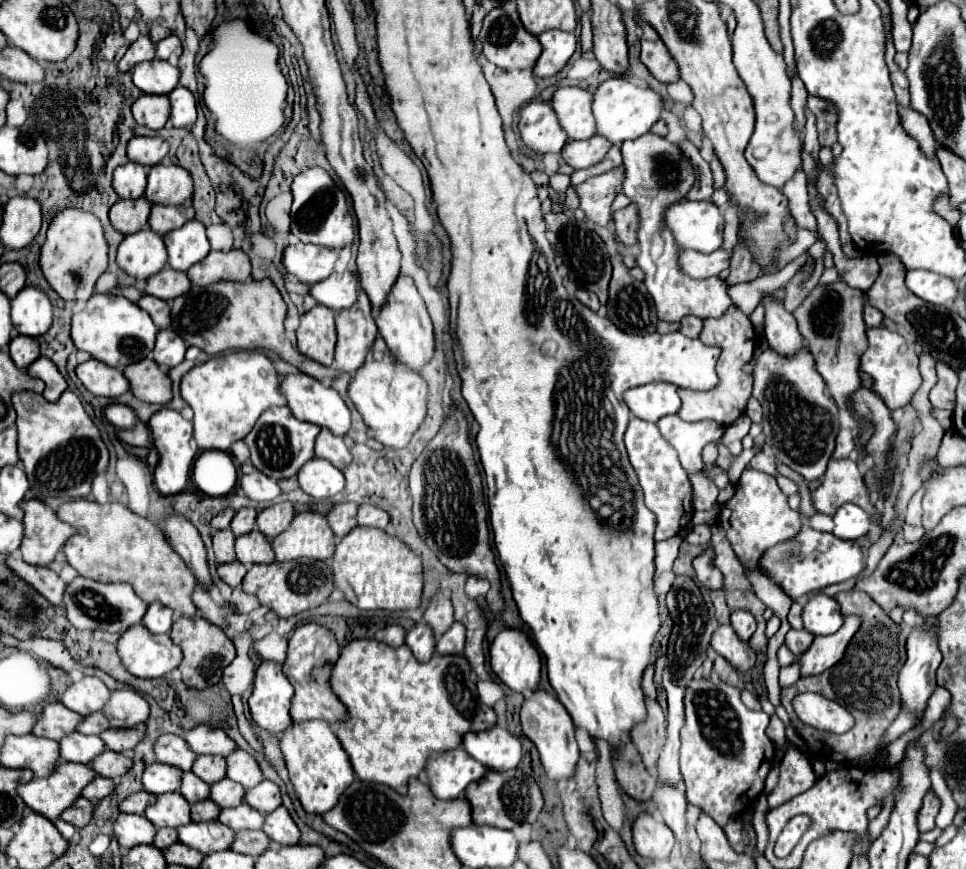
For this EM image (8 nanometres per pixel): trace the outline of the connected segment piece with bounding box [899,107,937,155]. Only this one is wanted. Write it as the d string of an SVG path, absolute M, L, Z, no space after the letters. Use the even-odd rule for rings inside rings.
M899 107L899 115L901 115L905 131L919 143L921 151L925 151L925 155L935 155L937 141L933 139L933 131L931 131L925 115L921 115L913 109L903 109L903 107Z

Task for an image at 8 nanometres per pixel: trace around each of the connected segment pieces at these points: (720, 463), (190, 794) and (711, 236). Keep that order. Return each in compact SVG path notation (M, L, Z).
M719 445L719 457L717 457L715 465L717 465L719 469L723 469L723 471L729 471L731 463L733 463L733 455L725 449L725 445Z
M183 773L179 793L181 793L189 803L197 803L197 799L207 799L207 797L209 797L209 785L207 785L205 781L201 781L201 779L199 779L197 775L193 775L193 773Z
M681 201L673 203L665 211L665 223L677 239L681 251L695 249L701 253L711 253L723 243L725 219L717 205L711 201Z

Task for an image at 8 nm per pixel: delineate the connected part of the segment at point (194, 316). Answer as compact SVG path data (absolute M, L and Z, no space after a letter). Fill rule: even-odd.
M271 279L263 281L219 281L207 287L193 287L187 295L173 301L171 307L171 325L173 331L187 343L203 349L209 355L217 355L223 351L237 349L269 349L275 351L283 361L299 367L299 371L315 377L315 379L333 379L339 375L335 367L325 367L317 361L301 355L289 339L285 339L283 321L287 315L287 305L281 299L281 293L271 283ZM299 355L299 361L297 361Z

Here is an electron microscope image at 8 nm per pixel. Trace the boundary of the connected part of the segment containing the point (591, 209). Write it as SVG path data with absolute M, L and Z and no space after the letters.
M617 167L603 175L591 177L585 183L575 187L579 201L581 201L579 207L583 209L587 221L601 225L601 227L609 223L611 203L615 195L621 191L623 179L625 179L625 167Z

